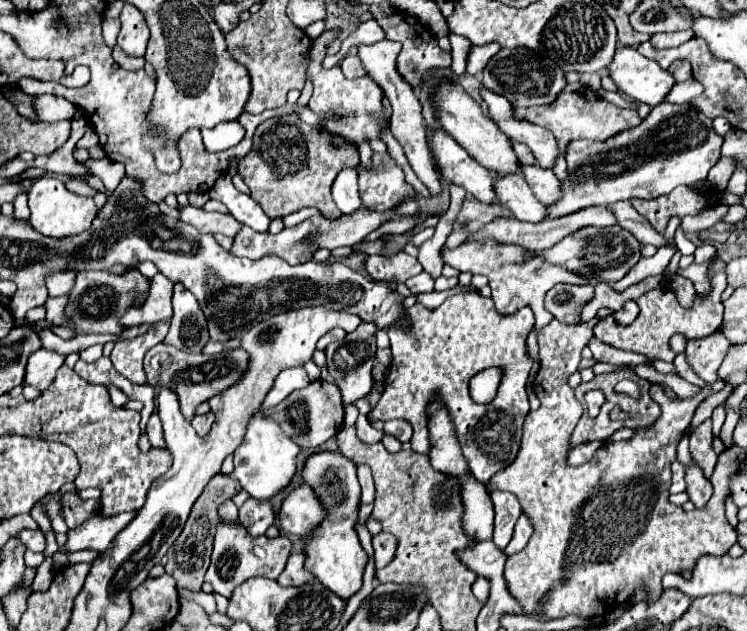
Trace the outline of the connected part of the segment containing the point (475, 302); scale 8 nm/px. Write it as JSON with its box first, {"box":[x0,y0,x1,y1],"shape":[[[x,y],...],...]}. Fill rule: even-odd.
{"box":[368,292,534,484],"shape":[[[464,292],[448,296],[436,310],[414,304],[408,308],[408,318],[408,330],[400,330],[396,326],[388,328],[394,358],[390,370],[386,372],[382,398],[376,410],[368,414],[368,419],[370,422],[386,422],[392,418],[408,420],[414,428],[412,450],[428,454],[430,442],[426,428],[426,406],[434,394],[442,396],[454,420],[458,440],[472,474],[480,482],[488,484],[492,475],[516,458],[524,418],[530,412],[526,380],[532,368],[532,360],[526,354],[526,338],[534,328],[534,314],[530,308],[522,308],[508,316],[498,314],[492,298],[486,298],[480,292]],[[490,366],[502,368],[504,378],[496,398],[490,404],[476,404],[470,398],[468,382],[474,374]],[[486,414],[488,426],[480,426]]]}

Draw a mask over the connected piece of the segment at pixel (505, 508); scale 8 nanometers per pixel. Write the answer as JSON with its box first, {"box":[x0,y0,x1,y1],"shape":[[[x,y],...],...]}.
{"box":[490,490,522,548],"shape":[[[490,490],[490,498],[494,502],[496,510],[496,522],[494,522],[494,544],[498,548],[504,548],[514,532],[514,524],[522,512],[520,502],[516,500],[514,494],[510,492],[500,492],[500,490]]]}

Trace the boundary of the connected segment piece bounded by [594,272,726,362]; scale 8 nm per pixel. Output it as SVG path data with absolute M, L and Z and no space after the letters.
M724 272L714 274L712 276L712 294L706 300L696 298L694 308L690 308L690 310L686 310L686 308L682 308L678 304L676 294L670 288L650 290L648 294L644 294L644 296L634 300L638 304L638 308L640 308L640 314L630 326L620 326L620 324L616 324L614 316L608 316L608 318L602 318L596 324L594 336L598 340L602 340L604 344L614 346L614 348L630 350L630 352L646 354L648 358L660 358L660 360L670 360L672 362L676 354L670 348L670 338L674 334L684 334L686 338L694 340L694 338L704 338L704 336L716 332L720 328L722 314L724 314L724 306L722 306L720 294L724 292L724 288L726 288L726 274Z

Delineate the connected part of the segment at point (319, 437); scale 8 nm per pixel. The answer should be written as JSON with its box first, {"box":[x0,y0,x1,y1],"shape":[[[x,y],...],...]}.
{"box":[266,380,344,448],"shape":[[[324,380],[310,382],[304,390],[296,390],[284,402],[266,410],[266,416],[280,424],[280,428],[302,448],[318,448],[328,442],[340,428],[344,420],[344,404],[340,390]]]}

